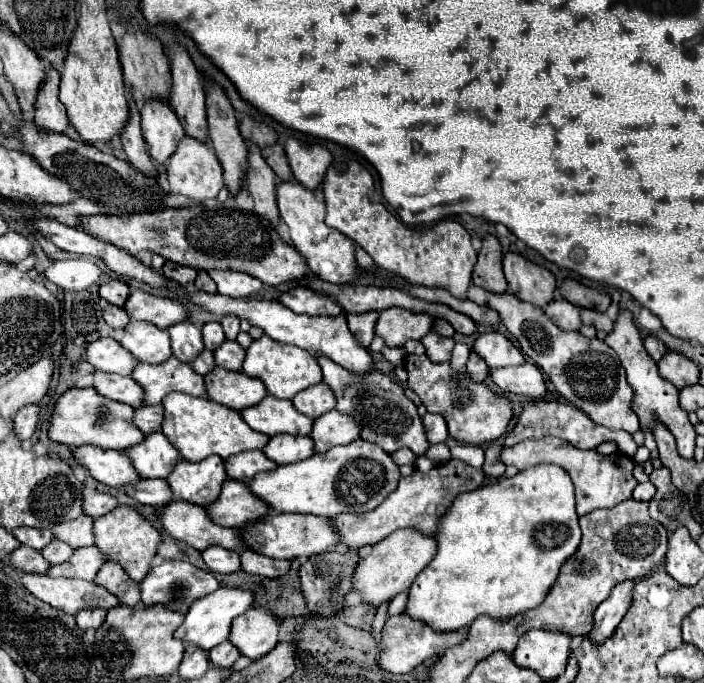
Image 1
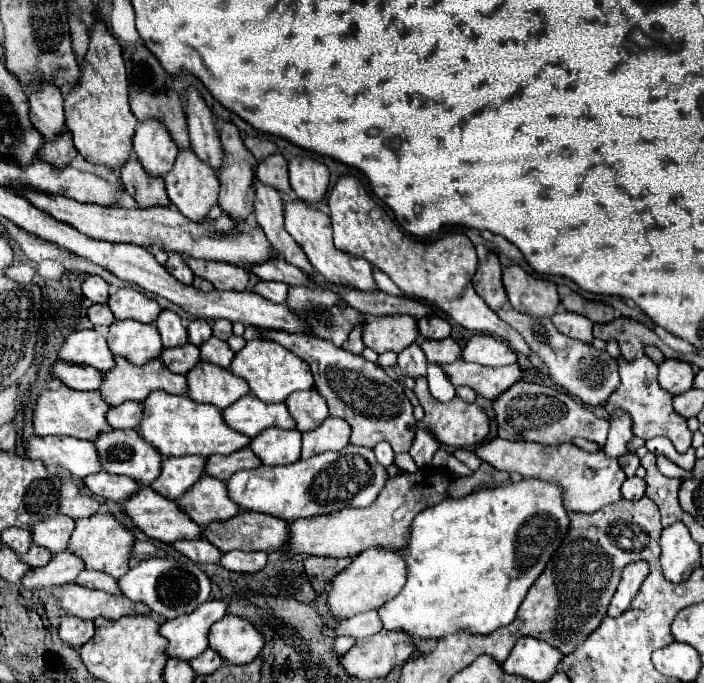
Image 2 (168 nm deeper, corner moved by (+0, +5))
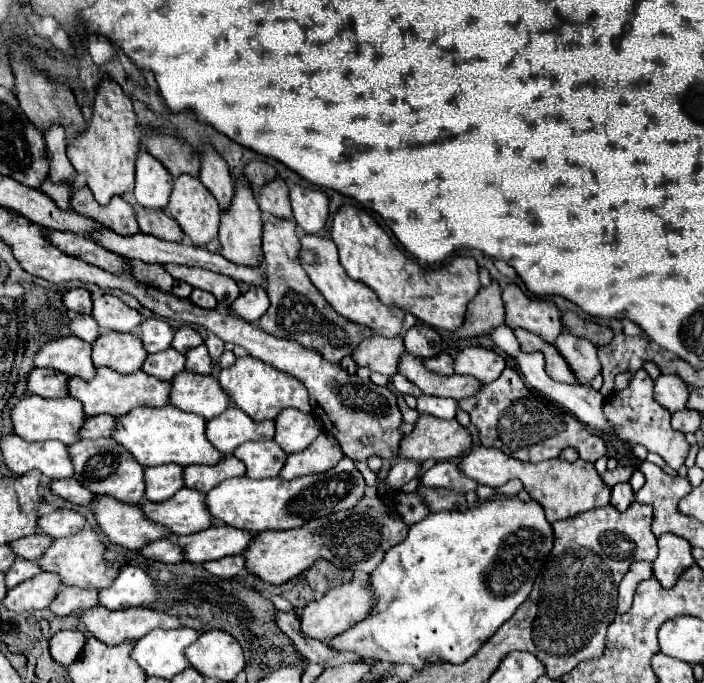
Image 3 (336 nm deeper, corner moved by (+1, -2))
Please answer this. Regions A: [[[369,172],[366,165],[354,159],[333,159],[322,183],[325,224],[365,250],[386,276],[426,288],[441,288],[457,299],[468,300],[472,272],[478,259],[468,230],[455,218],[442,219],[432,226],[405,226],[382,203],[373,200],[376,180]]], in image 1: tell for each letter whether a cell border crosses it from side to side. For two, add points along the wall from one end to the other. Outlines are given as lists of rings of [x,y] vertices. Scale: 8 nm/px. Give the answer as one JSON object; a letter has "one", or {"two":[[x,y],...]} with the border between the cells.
{"A":"one"}

